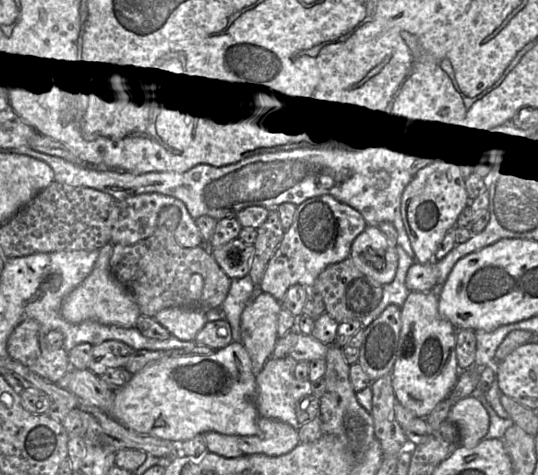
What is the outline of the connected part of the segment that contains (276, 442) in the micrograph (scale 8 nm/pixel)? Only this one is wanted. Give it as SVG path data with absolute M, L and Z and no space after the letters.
M259 417L258 432L255 435L225 435L214 431L202 435L207 450L225 458L252 454L281 456L300 443L297 429L285 422L266 417Z

